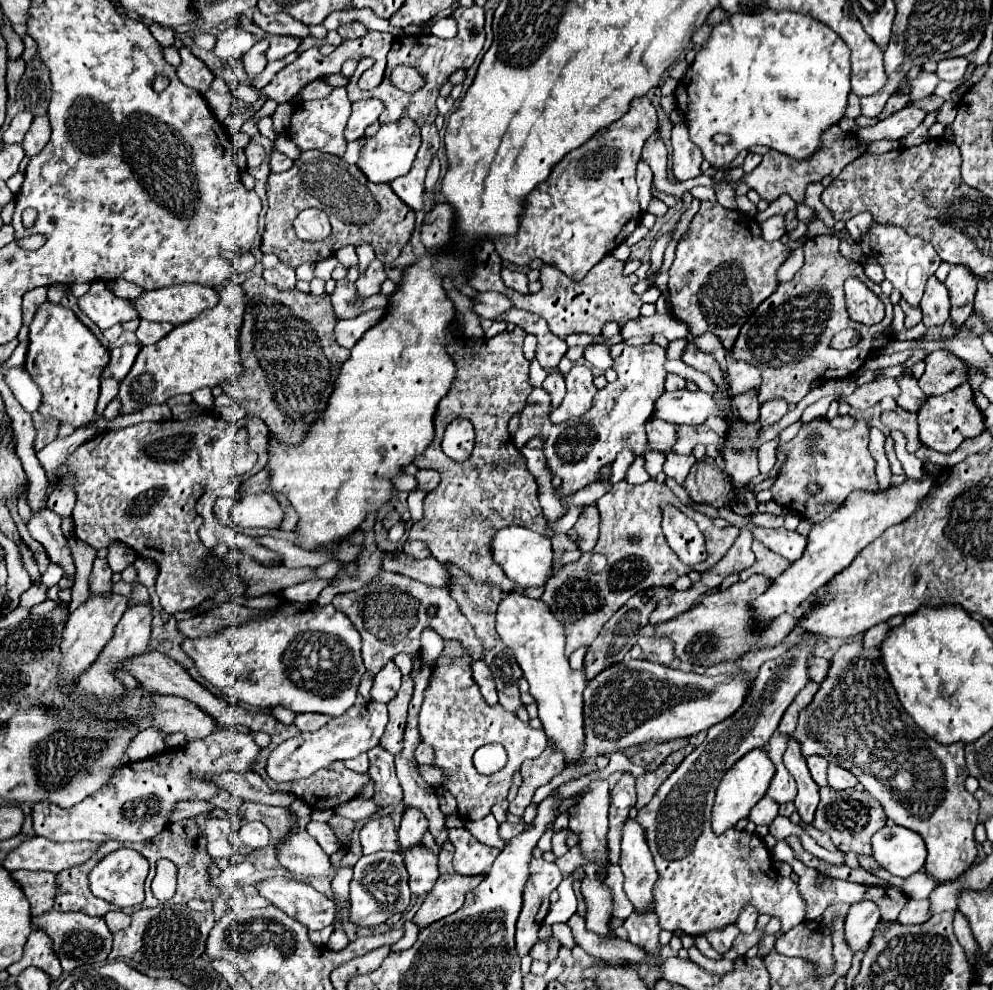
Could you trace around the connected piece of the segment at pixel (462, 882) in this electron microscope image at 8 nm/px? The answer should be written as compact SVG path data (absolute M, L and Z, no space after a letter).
M458 873L448 877L440 875L434 889L426 895L422 907L418 909L414 923L422 929L424 925L430 925L430 921L438 921L450 913L456 913L464 903L464 895L472 891L480 881L482 877L464 877Z

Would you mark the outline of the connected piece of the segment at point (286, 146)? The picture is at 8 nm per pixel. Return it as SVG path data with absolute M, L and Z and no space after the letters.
M280 135L274 141L274 147L277 151L284 153L286 156L293 160L298 159L300 156L300 149L295 145L295 143L286 135Z

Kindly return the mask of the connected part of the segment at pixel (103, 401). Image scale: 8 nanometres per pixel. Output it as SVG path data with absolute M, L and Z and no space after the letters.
M104 377L102 379L102 389L100 389L100 399L98 399L98 405L96 405L96 417L102 417L106 405L118 395L118 385L112 377Z

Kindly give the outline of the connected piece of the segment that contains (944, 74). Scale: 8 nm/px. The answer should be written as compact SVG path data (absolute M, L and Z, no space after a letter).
M952 57L952 59L944 59L938 63L936 75L942 81L950 81L950 83L958 83L964 73L968 71L968 59L966 57Z

